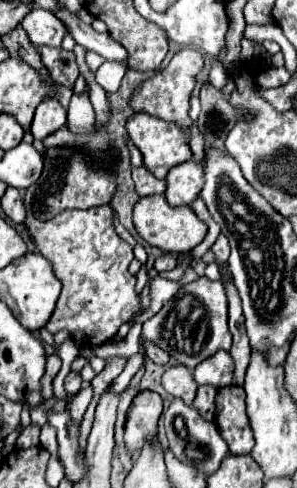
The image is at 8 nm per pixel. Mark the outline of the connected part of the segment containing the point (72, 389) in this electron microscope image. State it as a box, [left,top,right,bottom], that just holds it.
[65,372,81,396]

